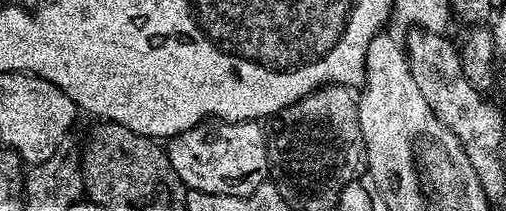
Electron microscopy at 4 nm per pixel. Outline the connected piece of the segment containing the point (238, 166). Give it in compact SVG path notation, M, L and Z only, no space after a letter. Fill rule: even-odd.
M257 122L222 123L215 126L211 135L206 135L206 127L199 125L191 131L182 131L173 136L168 143L170 164L180 181L186 184L190 191L203 191L209 195L250 195L260 184L267 182L270 173L268 149L266 148L266 131Z

